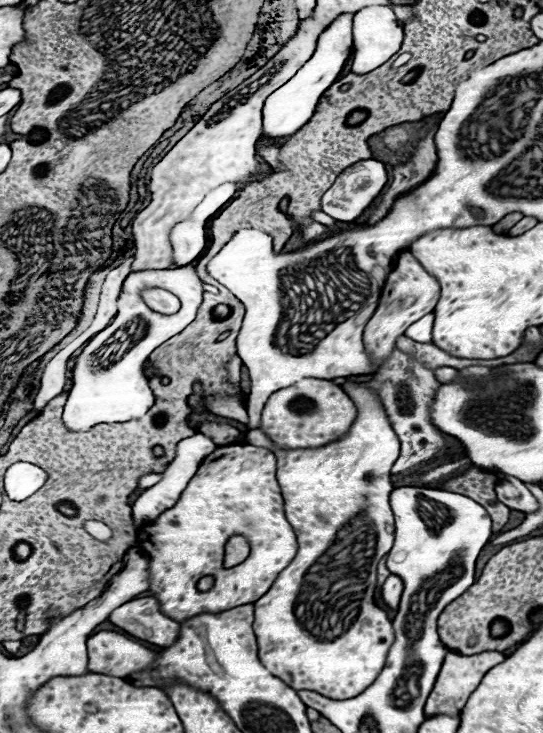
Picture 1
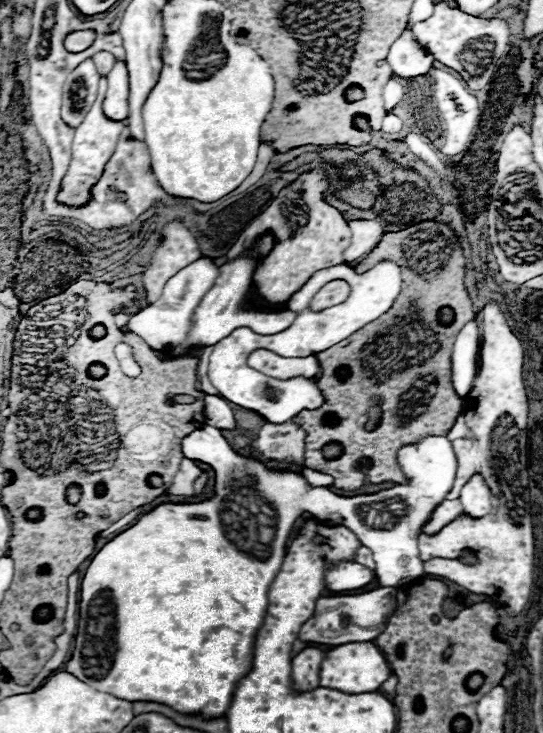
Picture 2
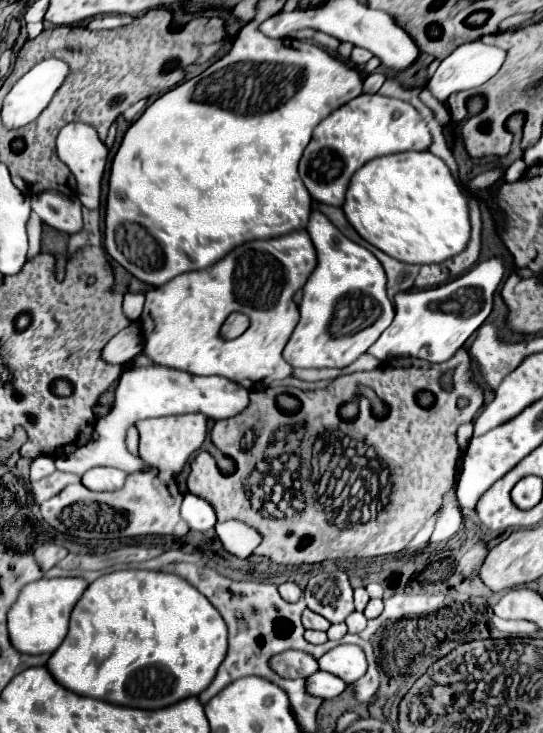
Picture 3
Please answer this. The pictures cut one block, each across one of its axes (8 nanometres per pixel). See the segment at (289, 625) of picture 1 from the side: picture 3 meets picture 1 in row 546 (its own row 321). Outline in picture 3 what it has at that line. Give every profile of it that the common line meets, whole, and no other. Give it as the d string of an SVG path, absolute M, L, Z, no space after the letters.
M312 212L306 232L312 236L318 260L302 288L302 302L298 306L300 322L284 348L284 360L294 368L346 368L378 340L394 318L394 306L386 296L386 274L382 264L366 248L342 236L324 214Z

